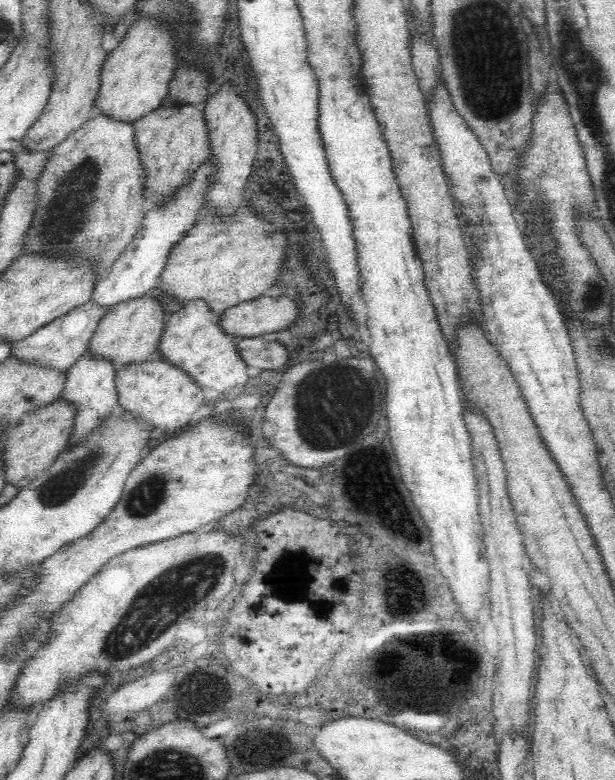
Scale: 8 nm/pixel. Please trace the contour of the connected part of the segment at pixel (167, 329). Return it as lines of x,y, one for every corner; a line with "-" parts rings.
188,302
165,320
164,332
160,334
160,341
150,358
165,360
167,364
182,369
200,389
217,390
225,398
228,390
245,385
249,376
246,364
236,351
235,340
238,338
222,333
218,324
219,314
210,312
205,302

